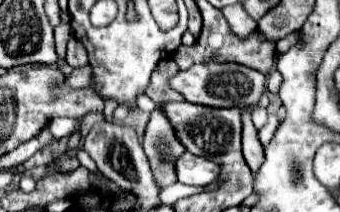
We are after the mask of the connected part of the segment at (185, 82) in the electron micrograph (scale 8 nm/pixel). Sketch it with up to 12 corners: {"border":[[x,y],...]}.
{"border":[[236,62],[196,64],[170,78],[188,102],[256,104],[266,76]]}

